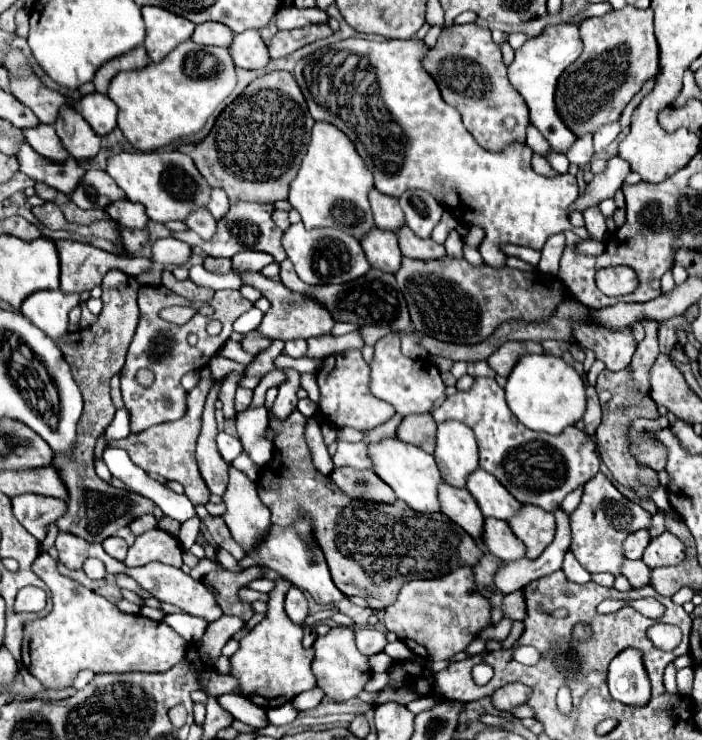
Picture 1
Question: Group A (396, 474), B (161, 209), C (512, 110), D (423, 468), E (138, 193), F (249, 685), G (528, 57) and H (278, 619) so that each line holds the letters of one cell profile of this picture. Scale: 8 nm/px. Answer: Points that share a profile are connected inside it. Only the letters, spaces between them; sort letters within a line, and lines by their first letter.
A D
B E
C
F H
G

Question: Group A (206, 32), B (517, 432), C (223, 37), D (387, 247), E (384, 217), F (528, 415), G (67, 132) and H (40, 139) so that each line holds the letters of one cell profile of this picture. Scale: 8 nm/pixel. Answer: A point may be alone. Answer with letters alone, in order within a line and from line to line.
A C
B
D
E
F
G
H

